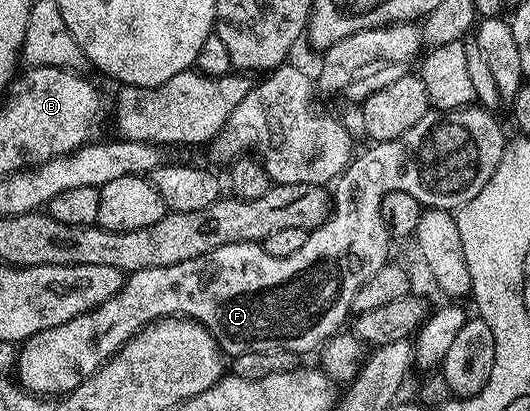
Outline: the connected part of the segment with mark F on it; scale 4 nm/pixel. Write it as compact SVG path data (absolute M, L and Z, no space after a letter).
M481 107L431 111L424 115L424 119L420 119L420 123L416 123L416 127L408 127L408 131L404 131L404 135L400 135L391 141L380 141L371 144L369 146L371 149L367 153L359 152L351 160L350 164L347 165L341 177L333 182L332 212L328 220L319 229L309 230L304 239L304 247L300 247L300 251L296 251L293 255L284 255L284 259L276 259L276 255L268 255L268 251L264 251L261 244L253 241L241 241L240 243L225 245L224 247L216 247L216 251L208 251L208 255L200 255L198 258L188 259L186 262L176 263L172 266L148 267L146 270L131 272L125 278L121 291L116 295L112 295L112 299L100 303L92 311L76 315L76 319L68 319L68 323L60 323L60 327L48 327L48 331L40 331L36 335L32 335L27 341L21 342L20 348L16 353L17 384L25 389L26 392L35 395L65 395L71 393L76 387L80 387L80 383L88 380L105 361L110 360L122 348L122 344L129 337L139 333L146 325L158 320L159 317L188 317L200 322L213 335L223 354L229 355L231 358L241 353L247 353L248 351L272 351L273 349L279 349L280 351L305 355L309 349L315 348L314 350L317 350L319 346L329 341L335 333L339 332L345 326L342 324L345 323L346 316L348 316L348 321L352 313L352 295L356 295L358 288L376 271L380 271L380 267L384 267L388 263L389 257L386 256L390 253L392 238L389 231L384 227L384 219L380 219L380 203L384 199L384 195L388 195L392 191L404 191L404 195L412 195L412 199L416 199L423 207L449 211L456 211L464 203L468 203L468 199L473 199L476 195L480 195L480 190L484 188L484 183L488 183L488 179L492 179L492 171L496 171L496 167L500 163L500 159L504 155L508 144L508 137L502 134L502 129L498 126L498 121L494 117L496 116L491 110Z

